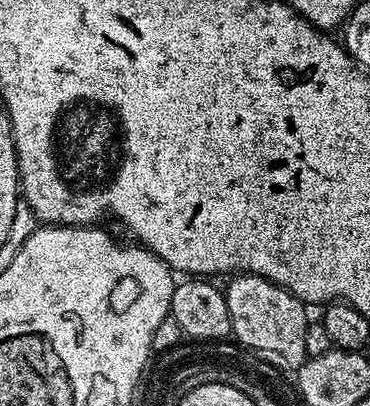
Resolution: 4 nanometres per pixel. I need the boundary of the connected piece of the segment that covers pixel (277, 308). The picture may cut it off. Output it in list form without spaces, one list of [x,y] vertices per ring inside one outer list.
[[[242,274],[231,279],[226,286],[228,311],[232,321],[232,334],[248,350],[261,354],[272,366],[295,372],[308,358],[306,328],[310,321],[305,303],[295,298],[289,290],[275,286],[257,274]]]

